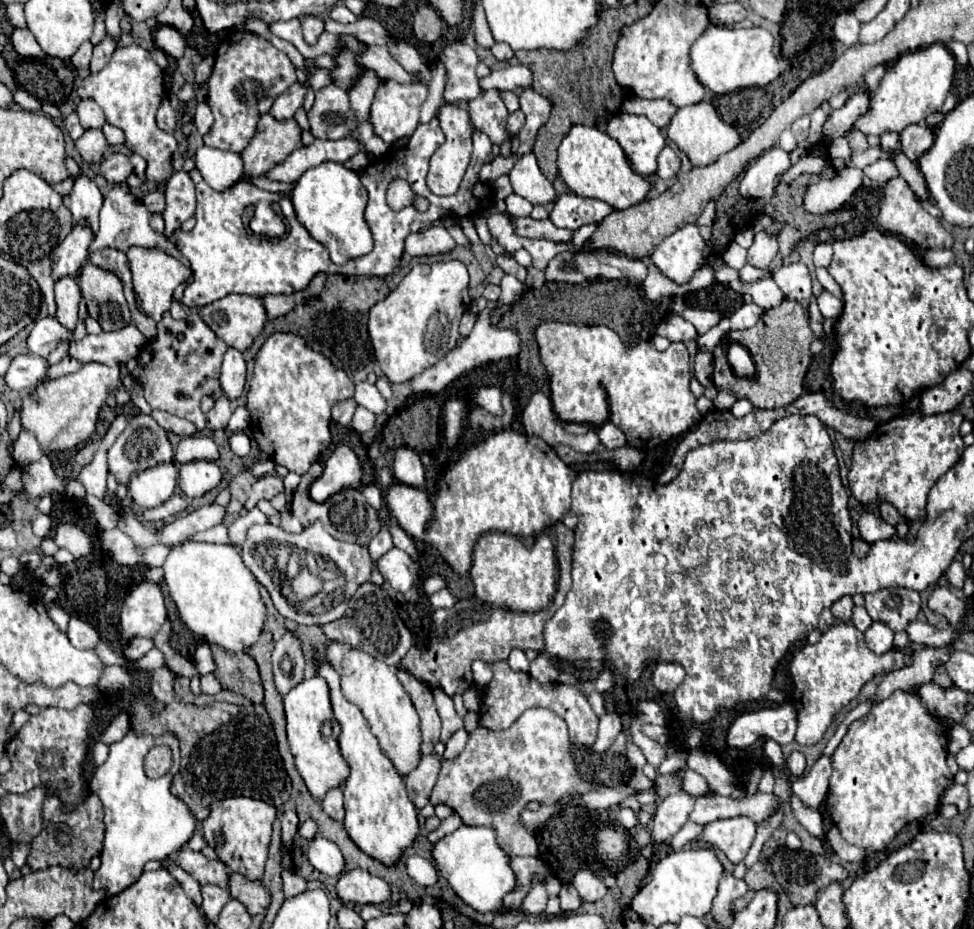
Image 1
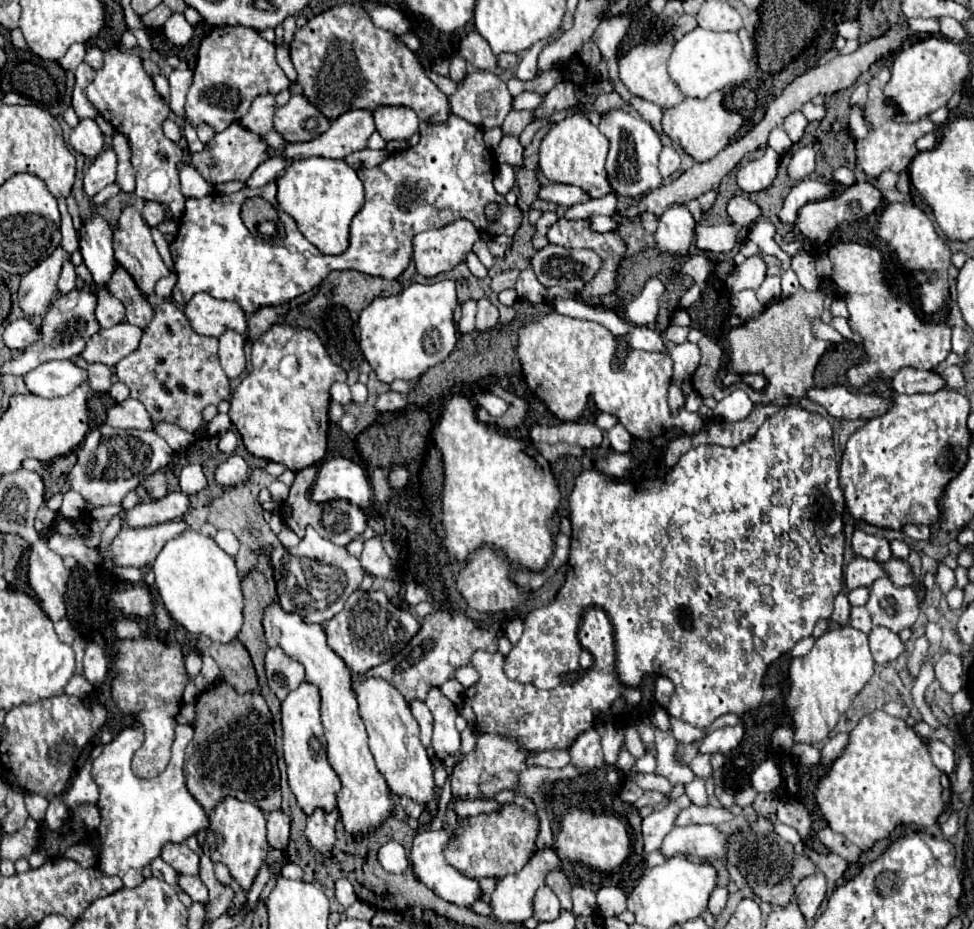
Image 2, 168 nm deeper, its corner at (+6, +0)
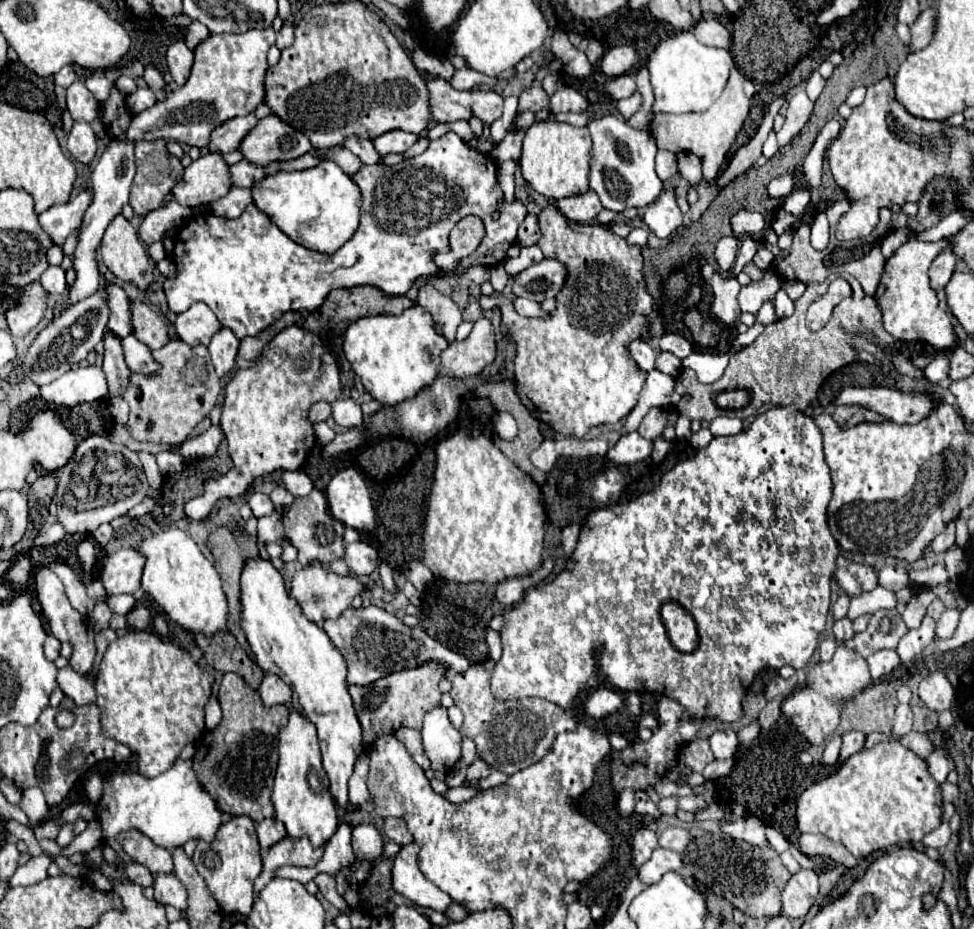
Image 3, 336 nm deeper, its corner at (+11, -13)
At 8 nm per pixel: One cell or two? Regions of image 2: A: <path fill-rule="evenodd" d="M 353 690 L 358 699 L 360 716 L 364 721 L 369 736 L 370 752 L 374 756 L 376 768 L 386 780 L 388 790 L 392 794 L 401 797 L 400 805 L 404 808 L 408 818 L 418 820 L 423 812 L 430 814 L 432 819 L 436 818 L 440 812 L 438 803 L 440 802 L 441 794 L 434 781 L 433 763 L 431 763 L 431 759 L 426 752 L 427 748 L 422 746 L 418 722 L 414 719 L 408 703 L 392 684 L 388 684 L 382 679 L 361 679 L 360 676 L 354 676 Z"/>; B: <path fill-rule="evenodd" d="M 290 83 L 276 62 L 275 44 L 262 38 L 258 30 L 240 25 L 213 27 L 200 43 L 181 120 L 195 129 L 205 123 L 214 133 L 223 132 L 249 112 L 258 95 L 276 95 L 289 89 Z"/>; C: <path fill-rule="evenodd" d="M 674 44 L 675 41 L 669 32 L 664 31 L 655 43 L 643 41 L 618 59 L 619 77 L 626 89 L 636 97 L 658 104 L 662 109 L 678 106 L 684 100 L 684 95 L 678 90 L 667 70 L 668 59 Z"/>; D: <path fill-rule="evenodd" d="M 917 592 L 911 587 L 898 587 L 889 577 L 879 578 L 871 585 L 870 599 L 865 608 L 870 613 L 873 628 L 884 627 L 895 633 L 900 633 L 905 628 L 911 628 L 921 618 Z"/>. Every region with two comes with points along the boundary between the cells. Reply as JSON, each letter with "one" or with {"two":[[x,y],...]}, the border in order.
{"A":{"two":[[401,797],[406,796],[416,801],[424,811]]},"B":"one","C":"one","D":"one"}

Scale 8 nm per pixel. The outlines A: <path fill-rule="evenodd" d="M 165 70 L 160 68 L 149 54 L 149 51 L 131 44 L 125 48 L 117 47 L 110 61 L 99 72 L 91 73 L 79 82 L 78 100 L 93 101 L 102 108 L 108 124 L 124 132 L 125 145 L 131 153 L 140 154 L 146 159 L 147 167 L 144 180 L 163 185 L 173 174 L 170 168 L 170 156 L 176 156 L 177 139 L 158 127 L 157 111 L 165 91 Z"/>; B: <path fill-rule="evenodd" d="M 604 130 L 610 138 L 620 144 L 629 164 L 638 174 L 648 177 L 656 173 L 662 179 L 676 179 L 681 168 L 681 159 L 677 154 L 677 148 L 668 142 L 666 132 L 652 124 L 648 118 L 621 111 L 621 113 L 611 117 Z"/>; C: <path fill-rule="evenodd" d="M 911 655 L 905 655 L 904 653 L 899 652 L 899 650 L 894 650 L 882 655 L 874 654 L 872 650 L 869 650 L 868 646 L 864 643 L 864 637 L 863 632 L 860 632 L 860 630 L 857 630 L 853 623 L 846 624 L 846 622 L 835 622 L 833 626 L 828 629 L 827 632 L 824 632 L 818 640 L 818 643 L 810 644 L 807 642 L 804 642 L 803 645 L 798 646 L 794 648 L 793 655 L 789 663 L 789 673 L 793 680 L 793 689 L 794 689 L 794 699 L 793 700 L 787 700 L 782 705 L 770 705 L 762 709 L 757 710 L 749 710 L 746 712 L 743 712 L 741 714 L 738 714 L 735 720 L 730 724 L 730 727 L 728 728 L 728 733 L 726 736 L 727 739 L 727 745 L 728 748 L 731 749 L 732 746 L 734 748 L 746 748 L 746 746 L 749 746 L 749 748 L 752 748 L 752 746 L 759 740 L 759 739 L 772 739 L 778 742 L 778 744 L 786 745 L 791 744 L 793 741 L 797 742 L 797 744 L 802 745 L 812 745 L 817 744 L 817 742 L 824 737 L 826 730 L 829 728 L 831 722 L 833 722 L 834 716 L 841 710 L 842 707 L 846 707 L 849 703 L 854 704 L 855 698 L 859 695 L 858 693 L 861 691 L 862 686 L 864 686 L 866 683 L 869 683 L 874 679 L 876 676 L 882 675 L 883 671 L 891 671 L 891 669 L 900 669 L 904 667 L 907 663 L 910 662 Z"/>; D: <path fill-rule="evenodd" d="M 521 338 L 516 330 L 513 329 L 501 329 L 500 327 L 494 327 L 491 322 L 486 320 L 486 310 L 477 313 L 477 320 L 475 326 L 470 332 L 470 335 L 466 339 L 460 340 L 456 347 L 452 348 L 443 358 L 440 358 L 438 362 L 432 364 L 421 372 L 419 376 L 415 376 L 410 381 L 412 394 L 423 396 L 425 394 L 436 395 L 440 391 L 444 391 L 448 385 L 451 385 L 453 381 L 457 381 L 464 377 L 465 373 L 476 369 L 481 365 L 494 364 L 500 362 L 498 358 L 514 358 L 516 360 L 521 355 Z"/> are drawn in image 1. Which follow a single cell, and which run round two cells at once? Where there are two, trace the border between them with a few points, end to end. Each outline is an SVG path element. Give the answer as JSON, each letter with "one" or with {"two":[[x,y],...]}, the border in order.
{"A":"one","B":{"two":[[668,142],[656,156],[656,172]]},"C":{"two":[[792,700],[791,702],[796,712],[795,740]]},"D":"one"}

